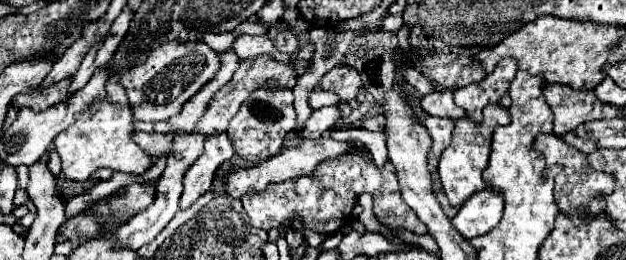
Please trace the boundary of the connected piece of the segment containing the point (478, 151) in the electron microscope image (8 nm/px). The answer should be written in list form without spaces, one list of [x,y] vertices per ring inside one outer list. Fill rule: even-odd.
[[[499,103],[497,105],[487,105],[485,109],[485,119],[481,125],[473,123],[471,119],[459,119],[455,121],[455,129],[453,129],[453,139],[451,139],[451,147],[447,147],[441,157],[439,157],[439,165],[437,165],[437,173],[439,173],[439,179],[441,179],[441,185],[443,185],[443,191],[449,199],[449,203],[453,207],[459,207],[463,205],[463,201],[467,201],[473,193],[481,191],[487,187],[487,183],[483,181],[483,169],[489,161],[489,153],[491,153],[491,141],[489,137],[485,135],[491,135],[489,131],[495,127],[495,125],[507,125],[511,119],[509,119],[509,113],[507,109],[503,109]]]

